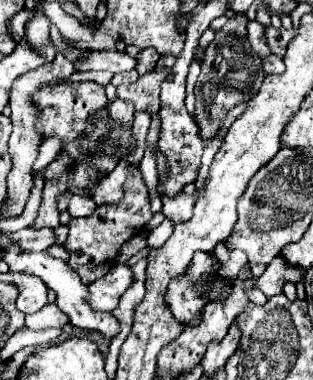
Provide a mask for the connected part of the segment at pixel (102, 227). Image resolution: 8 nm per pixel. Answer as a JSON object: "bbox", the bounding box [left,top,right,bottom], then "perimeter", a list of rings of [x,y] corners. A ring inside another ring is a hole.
{"bbox":[63,164,153,286],"perimeter":[[[137,164],[129,166],[123,192],[125,194],[117,204],[99,206],[91,216],[71,218],[67,224],[69,236],[63,242],[63,248],[69,252],[67,264],[81,276],[81,282],[85,286],[97,278],[103,278],[115,266],[119,248],[153,218],[153,212],[149,210],[149,192],[147,192],[147,186],[143,182],[143,176]]]}

